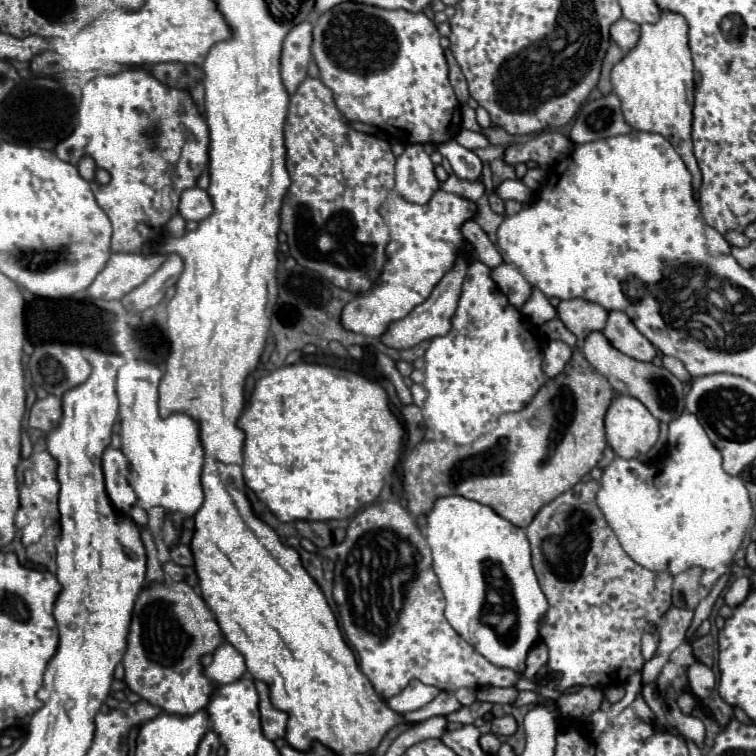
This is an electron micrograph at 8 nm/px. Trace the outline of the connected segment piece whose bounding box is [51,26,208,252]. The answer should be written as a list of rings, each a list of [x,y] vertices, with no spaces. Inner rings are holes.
[[[88,26],[80,28],[72,38],[51,38],[53,43],[60,42],[60,72],[53,78],[60,82],[64,94],[70,94],[76,104],[76,130],[56,146],[56,156],[64,162],[76,164],[82,154],[90,154],[96,164],[110,172],[112,180],[106,186],[92,184],[94,196],[98,206],[108,214],[114,236],[112,236],[112,250],[114,252],[140,252],[142,244],[149,240],[160,240],[164,224],[178,214],[178,200],[186,188],[196,186],[202,170],[208,164],[208,124],[204,116],[198,112],[188,90],[168,88],[156,78],[150,76],[144,68],[126,68],[112,76],[96,76],[90,82],[82,85],[82,81],[69,81],[69,74],[83,69],[84,60],[91,60],[94,56],[92,48],[84,44],[82,32]]]

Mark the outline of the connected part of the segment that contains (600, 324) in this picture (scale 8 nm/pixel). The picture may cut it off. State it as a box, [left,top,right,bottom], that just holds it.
[558,298,608,340]

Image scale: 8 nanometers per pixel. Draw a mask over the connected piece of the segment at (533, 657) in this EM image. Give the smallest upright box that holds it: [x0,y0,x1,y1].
[524,642,549,678]

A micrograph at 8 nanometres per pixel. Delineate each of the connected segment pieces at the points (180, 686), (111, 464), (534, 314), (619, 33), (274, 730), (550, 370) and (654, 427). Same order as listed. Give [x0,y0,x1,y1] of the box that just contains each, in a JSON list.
[[122,584,222,716],[102,448,136,514],[520,288,556,326],[610,18,640,52],[256,682,288,740],[542,340,572,378],[606,396,658,458]]

